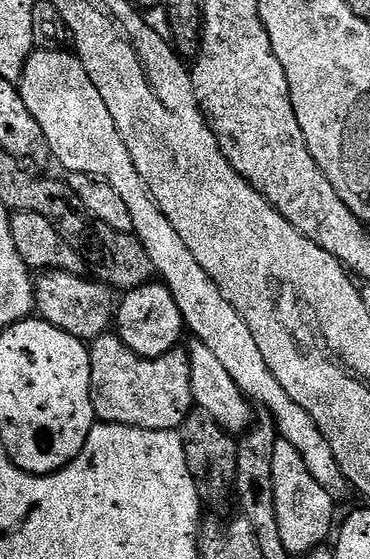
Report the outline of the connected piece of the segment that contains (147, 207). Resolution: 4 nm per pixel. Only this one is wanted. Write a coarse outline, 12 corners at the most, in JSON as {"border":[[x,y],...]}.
{"border":[[79,57],[18,82],[64,171],[122,195],[187,332],[272,414],[333,499],[350,493],[306,407],[162,215]]}

